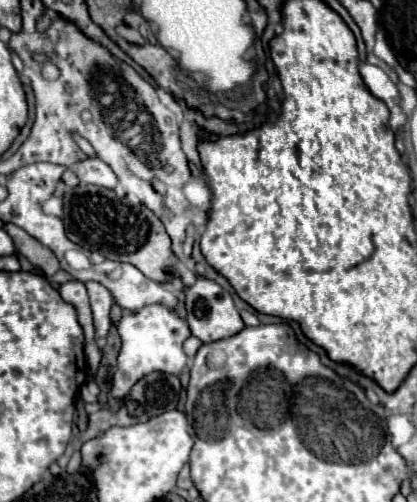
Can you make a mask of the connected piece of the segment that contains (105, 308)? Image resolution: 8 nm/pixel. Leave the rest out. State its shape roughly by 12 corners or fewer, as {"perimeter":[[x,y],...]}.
{"perimeter":[[86,283],[96,337],[110,331],[110,293]]}

